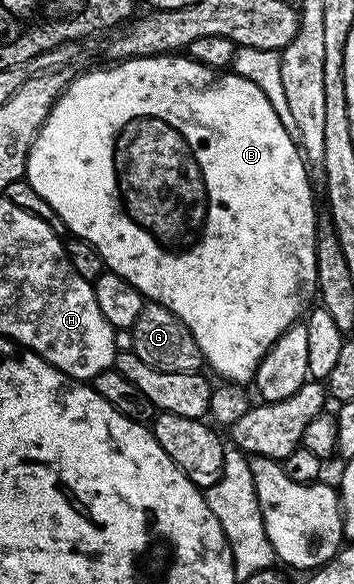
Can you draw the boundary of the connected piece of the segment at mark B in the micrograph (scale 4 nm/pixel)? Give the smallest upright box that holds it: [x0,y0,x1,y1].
[24,54,318,385]

